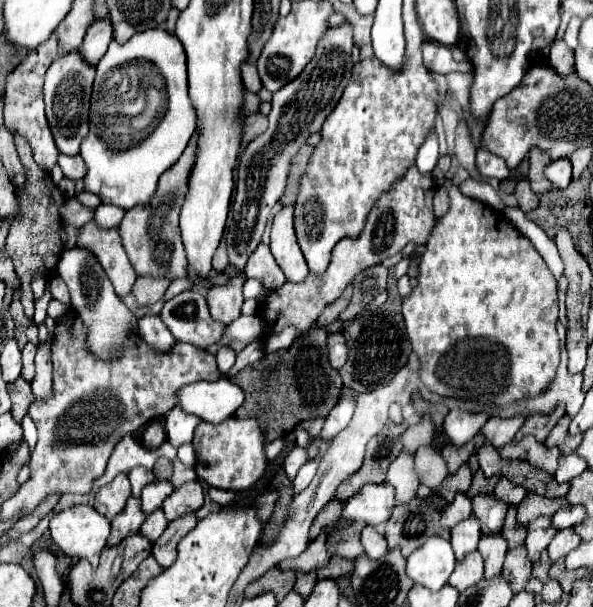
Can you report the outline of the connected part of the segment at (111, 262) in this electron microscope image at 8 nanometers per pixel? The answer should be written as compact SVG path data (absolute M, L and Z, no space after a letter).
M91 220L83 226L77 246L85 246L97 256L105 274L113 282L119 298L131 294L137 274L135 274L135 270L127 258L127 252L121 244L121 234L119 234L117 226L103 228L95 220Z

